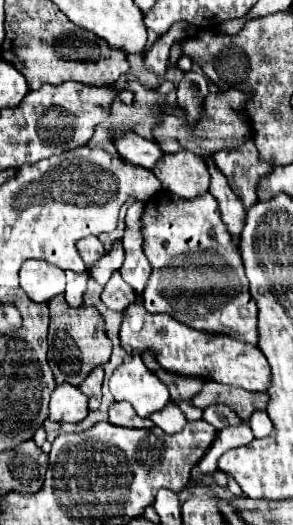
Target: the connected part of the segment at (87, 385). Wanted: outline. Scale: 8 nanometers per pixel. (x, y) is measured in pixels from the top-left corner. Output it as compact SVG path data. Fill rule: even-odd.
M98 366L98 368L94 368L94 370L88 374L88 378L80 384L80 390L88 396L88 406L90 406L90 410L98 410L98 406L100 406L100 398L102 398L102 394L100 394L102 378L104 378L104 370Z

